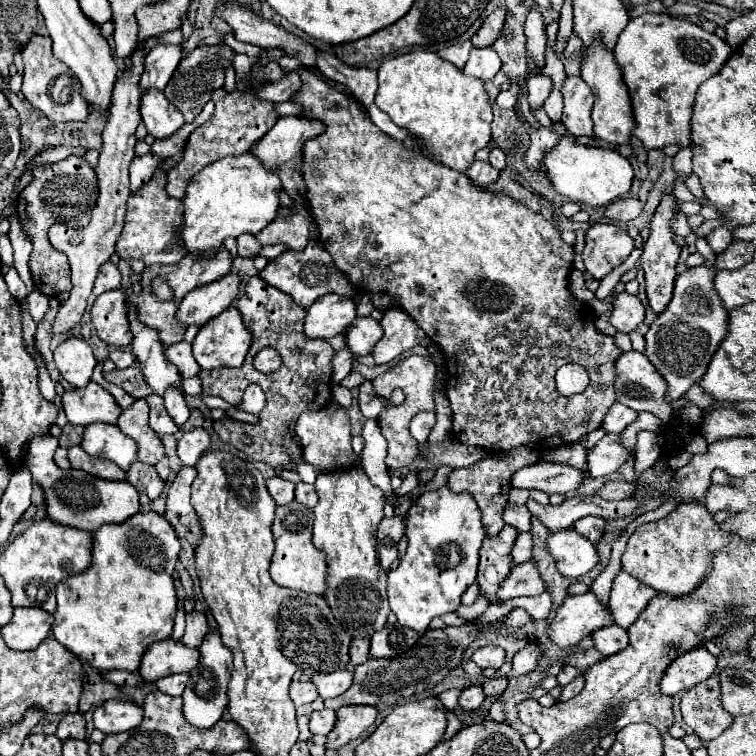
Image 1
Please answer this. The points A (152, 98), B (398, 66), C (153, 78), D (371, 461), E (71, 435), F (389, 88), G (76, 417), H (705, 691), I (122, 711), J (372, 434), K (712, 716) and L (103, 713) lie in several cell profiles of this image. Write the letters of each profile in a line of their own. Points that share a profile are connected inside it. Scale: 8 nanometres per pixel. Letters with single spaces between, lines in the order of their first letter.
A
B F
C
D J
E
G
H K
I L

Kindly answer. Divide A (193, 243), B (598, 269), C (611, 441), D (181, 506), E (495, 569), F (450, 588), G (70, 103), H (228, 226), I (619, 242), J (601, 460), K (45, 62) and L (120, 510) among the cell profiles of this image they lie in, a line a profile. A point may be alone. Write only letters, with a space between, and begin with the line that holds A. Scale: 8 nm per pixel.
A H
B I
C J
D
E
F
G K
L

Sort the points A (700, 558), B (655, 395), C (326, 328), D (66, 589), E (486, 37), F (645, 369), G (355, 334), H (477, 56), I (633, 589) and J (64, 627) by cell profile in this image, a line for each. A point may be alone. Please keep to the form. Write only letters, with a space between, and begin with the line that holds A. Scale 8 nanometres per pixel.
A
B F
C
D J
E
G
H
I

